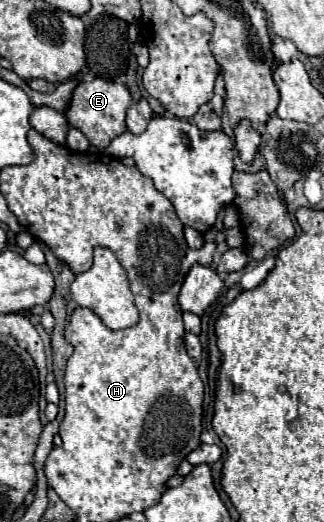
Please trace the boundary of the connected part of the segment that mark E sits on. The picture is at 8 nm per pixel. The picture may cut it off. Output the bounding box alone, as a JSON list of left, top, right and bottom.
[65,77,133,151]

